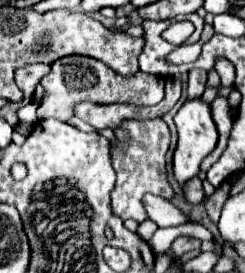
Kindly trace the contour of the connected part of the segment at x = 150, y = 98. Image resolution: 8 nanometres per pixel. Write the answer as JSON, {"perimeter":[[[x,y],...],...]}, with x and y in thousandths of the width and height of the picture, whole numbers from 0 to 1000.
{"perimeter":[[[261,205],[212,227],[204,271],[163,293],[180,322],[171,374],[155,388],[155,432],[237,432],[278,447],[302,425],[302,396],[327,374],[376,381],[547,381],[629,388],[669,359],[669,286],[563,264],[539,286],[506,286],[441,249],[424,227],[359,205]]]}

